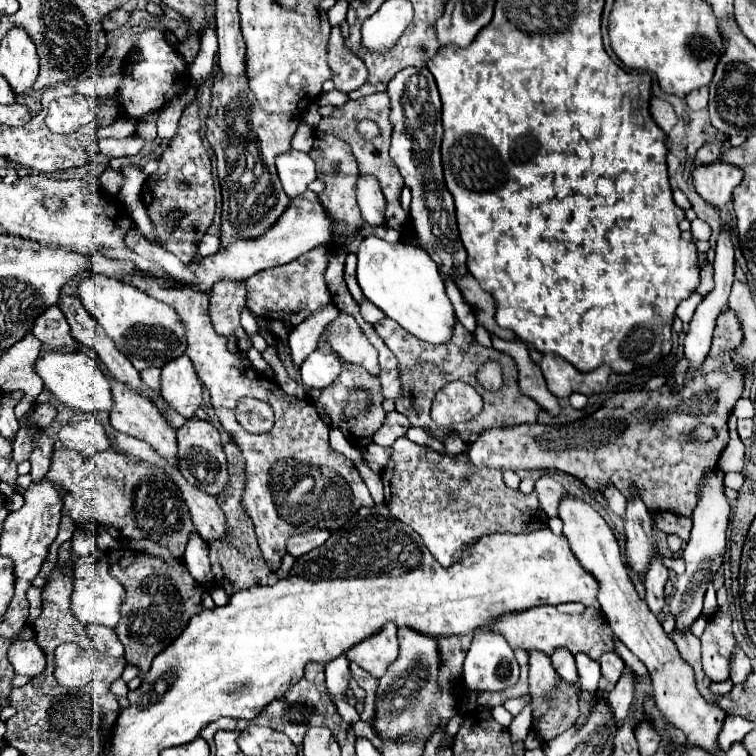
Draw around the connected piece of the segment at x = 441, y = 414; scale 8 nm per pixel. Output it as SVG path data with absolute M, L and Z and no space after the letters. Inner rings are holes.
M452 381L436 393L430 413L438 427L452 427L476 419L480 411L482 397L478 391L464 381Z

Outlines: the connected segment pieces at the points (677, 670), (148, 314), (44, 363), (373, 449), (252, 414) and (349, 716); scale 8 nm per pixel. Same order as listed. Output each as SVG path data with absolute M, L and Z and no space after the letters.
M570 493L562 497L558 505L558 517L564 521L564 535L568 537L576 559L588 573L592 573L600 581L598 601L602 605L604 619L612 627L614 635L620 641L624 641L624 645L648 667L648 673L654 683L654 699L666 721L682 729L692 745L698 745L710 753L716 751L718 749L716 737L722 729L726 713L714 703L708 703L698 693L692 667L680 657L674 641L664 633L658 617L648 609L646 601L638 597L632 579L628 575L628 569L620 559L620 547L608 523L590 503Z
M92 275L78 285L78 297L86 311L104 327L108 337L116 343L116 347L136 365L138 371L146 367L164 367L168 361L184 355L186 337L184 325L172 307L160 303L140 289L112 281L112 277Z
M50 351L36 361L36 373L42 377L44 387L64 405L78 409L78 411L112 411L114 397L110 393L108 379L104 377L102 367L96 359L86 355L84 351L78 353L64 353L64 351Z
M372 443L368 449L362 451L362 457L364 457L366 463L376 463L376 465L380 465L380 467L384 467L384 465L388 463L388 455L390 455L388 449L378 447L378 445L374 445L374 443Z
M243 398L236 407L236 419L250 433L262 434L274 425L272 408L263 401Z
M326 691L326 695L328 695L328 697L334 701L334 705L336 705L337 711L344 721L351 725L360 720L359 713L352 705L348 703L346 699L338 700L336 697L332 697L328 691Z

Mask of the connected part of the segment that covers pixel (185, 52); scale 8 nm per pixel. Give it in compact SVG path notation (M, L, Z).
M192 35L192 37L184 39L184 43L178 47L178 51L182 53L182 57L184 57L188 63L192 63L192 59L194 59L196 53L198 53L198 45L200 45L200 35Z

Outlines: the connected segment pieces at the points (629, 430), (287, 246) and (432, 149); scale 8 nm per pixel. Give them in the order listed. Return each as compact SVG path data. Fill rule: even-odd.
M724 309L718 317L706 361L682 391L662 387L648 393L618 393L594 415L566 425L524 423L486 429L476 443L470 443L466 455L474 469L558 469L582 479L590 489L602 489L606 483L612 483L626 497L630 485L636 485L648 509L692 515L700 499L702 479L716 467L728 443L728 413L744 389L744 369L732 357L742 341L744 331L740 329L740 319L732 309ZM698 423L716 427L718 435L708 443L690 441L686 431Z
M306 191L302 197L296 197L290 201L288 209L276 221L276 225L256 241L234 241L230 247L222 247L216 255L204 257L200 265L190 265L190 269L196 275L198 281L198 291L207 293L220 279L232 279L232 281L244 281L246 277L268 269L268 267L278 267L284 263L294 261L296 257L320 247L320 245L336 245L342 247L348 253L356 253L360 241L362 241L362 227L348 229L344 221L332 221L332 217L326 217L324 205L320 205L320 199L316 193Z
M406 67L392 77L388 83L390 95L390 121L394 127L390 157L400 169L406 185L412 191L410 217L418 237L424 243L428 255L440 267L440 273L448 277L460 277L466 269L466 249L458 235L454 199L444 183L440 143L442 143L442 119L440 119L440 97L432 73L416 67Z

